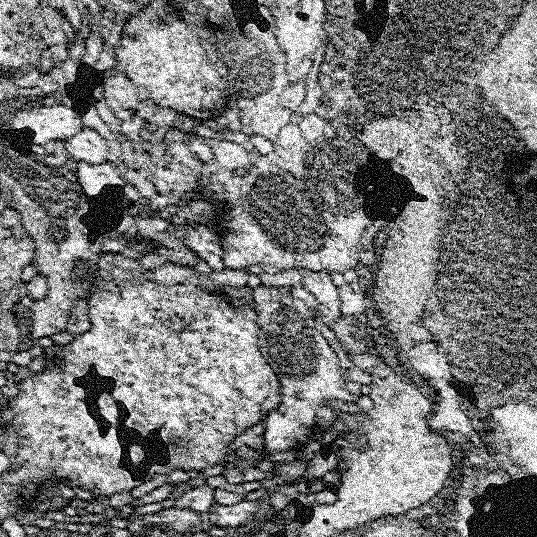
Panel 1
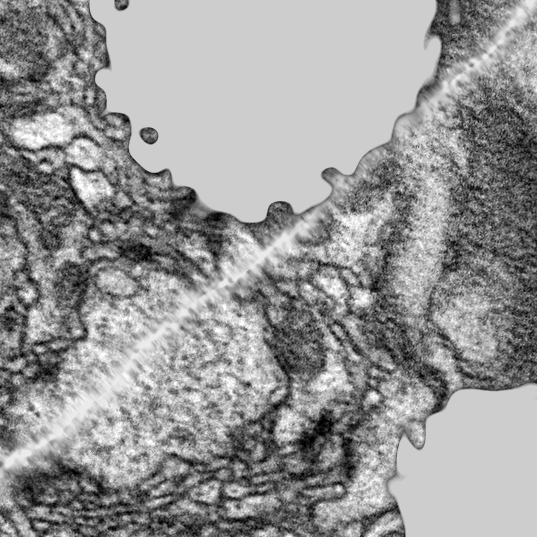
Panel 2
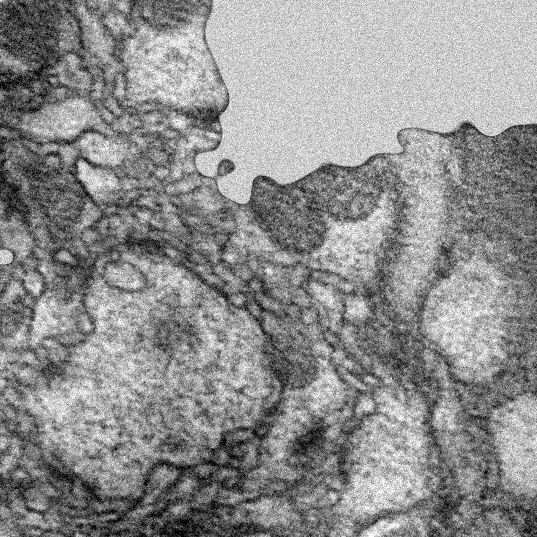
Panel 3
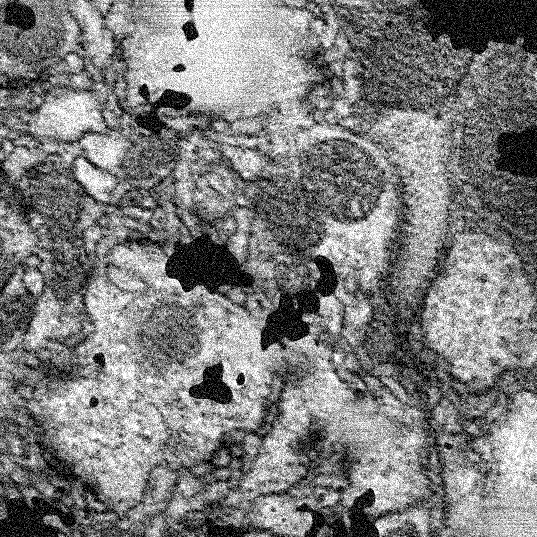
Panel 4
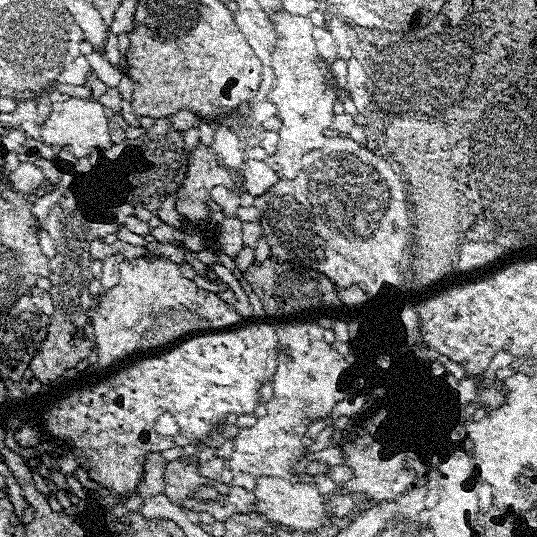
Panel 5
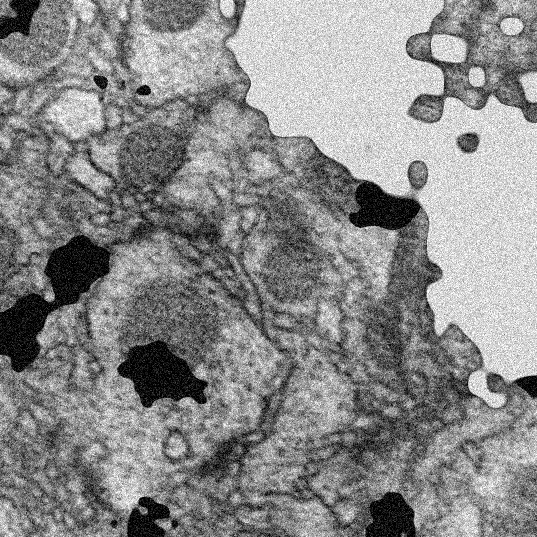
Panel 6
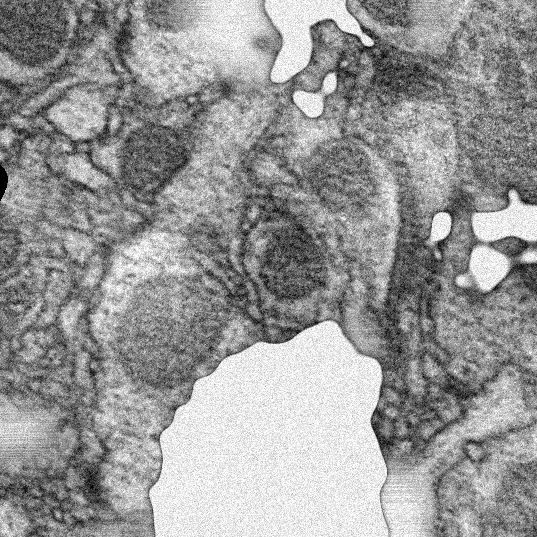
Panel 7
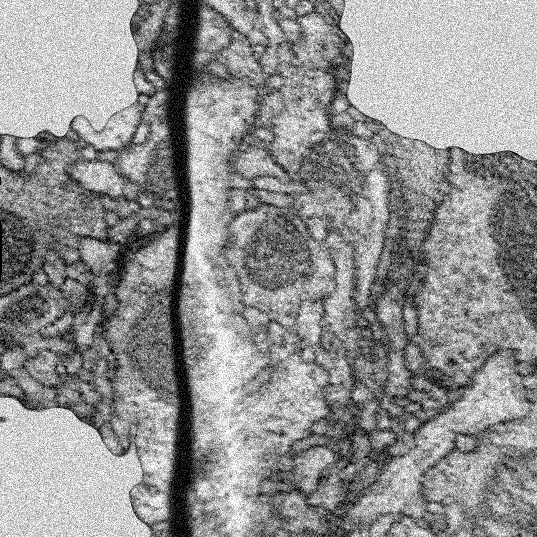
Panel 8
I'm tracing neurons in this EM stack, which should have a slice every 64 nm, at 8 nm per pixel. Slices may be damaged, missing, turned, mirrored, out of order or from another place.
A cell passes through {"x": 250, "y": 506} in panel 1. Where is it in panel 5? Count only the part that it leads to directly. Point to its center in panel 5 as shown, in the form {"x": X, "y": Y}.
{"x": 300, "y": 507}

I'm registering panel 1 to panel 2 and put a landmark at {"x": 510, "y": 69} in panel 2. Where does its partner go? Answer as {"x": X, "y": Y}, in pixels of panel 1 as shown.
{"x": 503, "y": 77}

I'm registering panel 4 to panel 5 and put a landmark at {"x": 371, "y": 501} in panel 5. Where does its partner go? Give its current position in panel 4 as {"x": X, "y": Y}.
{"x": 375, "y": 512}

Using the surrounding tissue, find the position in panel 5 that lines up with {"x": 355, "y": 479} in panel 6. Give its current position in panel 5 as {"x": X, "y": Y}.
{"x": 350, "y": 466}

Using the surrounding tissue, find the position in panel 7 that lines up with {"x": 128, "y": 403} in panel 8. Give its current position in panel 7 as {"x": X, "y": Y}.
{"x": 109, "y": 395}

